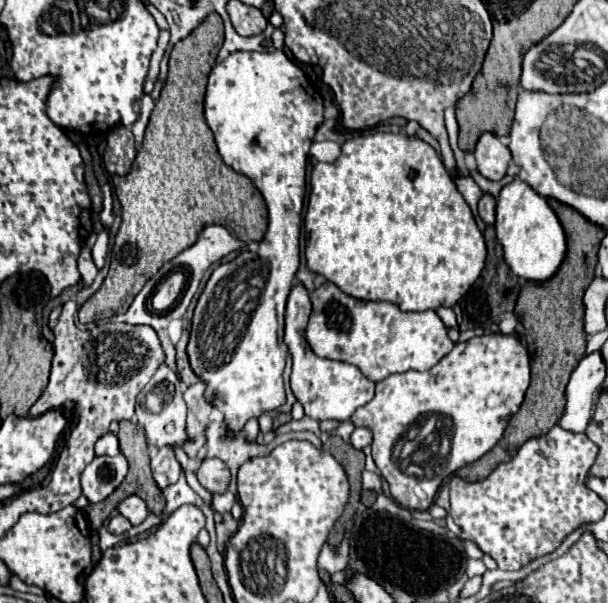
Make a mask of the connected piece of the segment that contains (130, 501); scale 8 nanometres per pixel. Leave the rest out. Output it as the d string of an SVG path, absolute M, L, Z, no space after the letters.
M128 496L118 504L118 512L136 526L148 516L148 506L140 496Z

